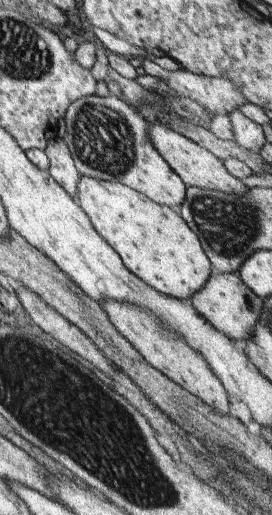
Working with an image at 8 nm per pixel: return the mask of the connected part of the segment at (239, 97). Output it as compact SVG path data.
M141 58L147 74L158 76L178 96L195 100L201 107L215 115L230 115L231 112L249 102L244 93L228 80L228 77L199 75L184 68L167 71L150 58Z

